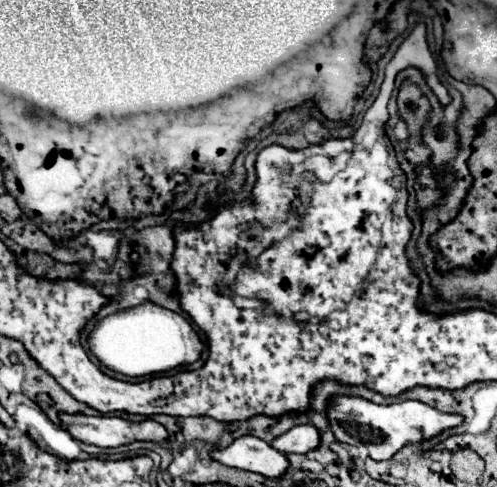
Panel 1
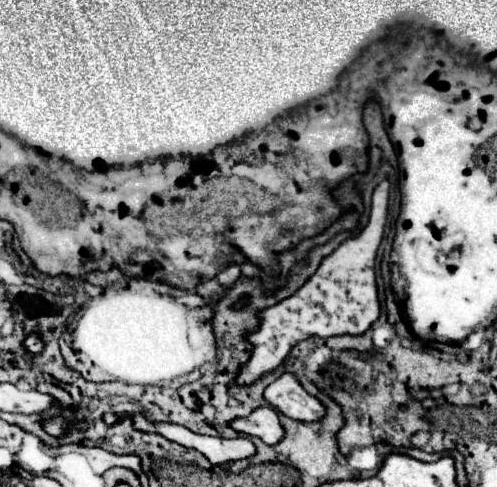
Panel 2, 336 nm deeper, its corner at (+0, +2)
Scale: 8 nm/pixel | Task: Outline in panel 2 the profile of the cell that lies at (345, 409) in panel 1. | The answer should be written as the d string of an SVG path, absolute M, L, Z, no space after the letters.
M285 372L281 378L267 386L265 400L285 416L301 422L317 422L327 414L325 404L311 396L299 378L291 372Z

